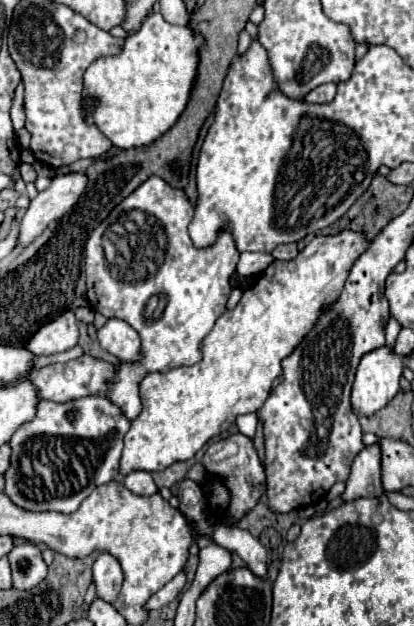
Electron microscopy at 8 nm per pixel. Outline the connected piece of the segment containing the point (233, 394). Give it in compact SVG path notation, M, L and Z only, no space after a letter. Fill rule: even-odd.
M344 230L344 232L336 234L336 236L316 236L304 250L300 250L300 254L298 254L296 258L286 260L286 262L276 260L272 266L268 266L268 268L264 270L264 274L260 276L260 280L258 280L250 290L246 290L246 292L242 294L242 300L238 302L238 306L236 306L234 310L226 310L226 312L218 318L218 322L216 322L216 326L212 328L212 332L202 340L202 360L200 360L200 362L196 362L194 366L180 366L180 368L174 368L174 370L170 370L170 372L166 372L166 374L154 372L154 374L146 376L146 378L142 380L142 384L140 384L142 412L140 412L138 418L130 420L130 430L128 430L126 436L124 436L124 452L122 452L122 458L120 458L120 476L126 476L126 474L130 474L130 472L134 472L134 470L158 472L158 470L164 470L164 468L172 466L174 462L190 460L212 436L218 436L218 434L226 432L228 426L234 424L234 420L236 420L238 414L258 412L258 408L264 404L264 400L266 400L268 394L270 394L272 382L282 374L282 366L280 366L282 358L286 358L286 356L300 344L302 336L306 336L306 332L310 330L310 324L314 324L314 320L318 320L318 312L322 310L322 304L326 304L326 300L330 300L330 296L334 296L334 292L342 292L342 284L346 282L346 276L348 276L348 272L350 272L350 264L354 264L354 260L366 250L366 244L368 244L368 242L364 240L364 236L358 234L358 232L352 232L352 230Z

